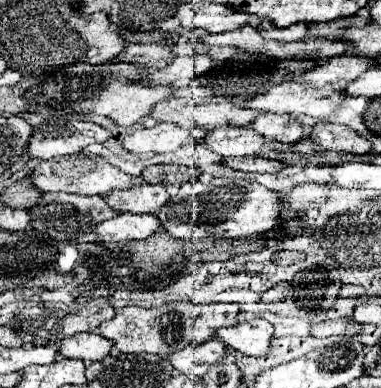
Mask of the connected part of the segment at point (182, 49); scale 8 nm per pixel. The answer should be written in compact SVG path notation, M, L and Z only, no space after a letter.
M178 38L176 46L172 48L172 54L174 54L174 56L194 56L194 46L192 46L192 42L186 40L186 38Z

